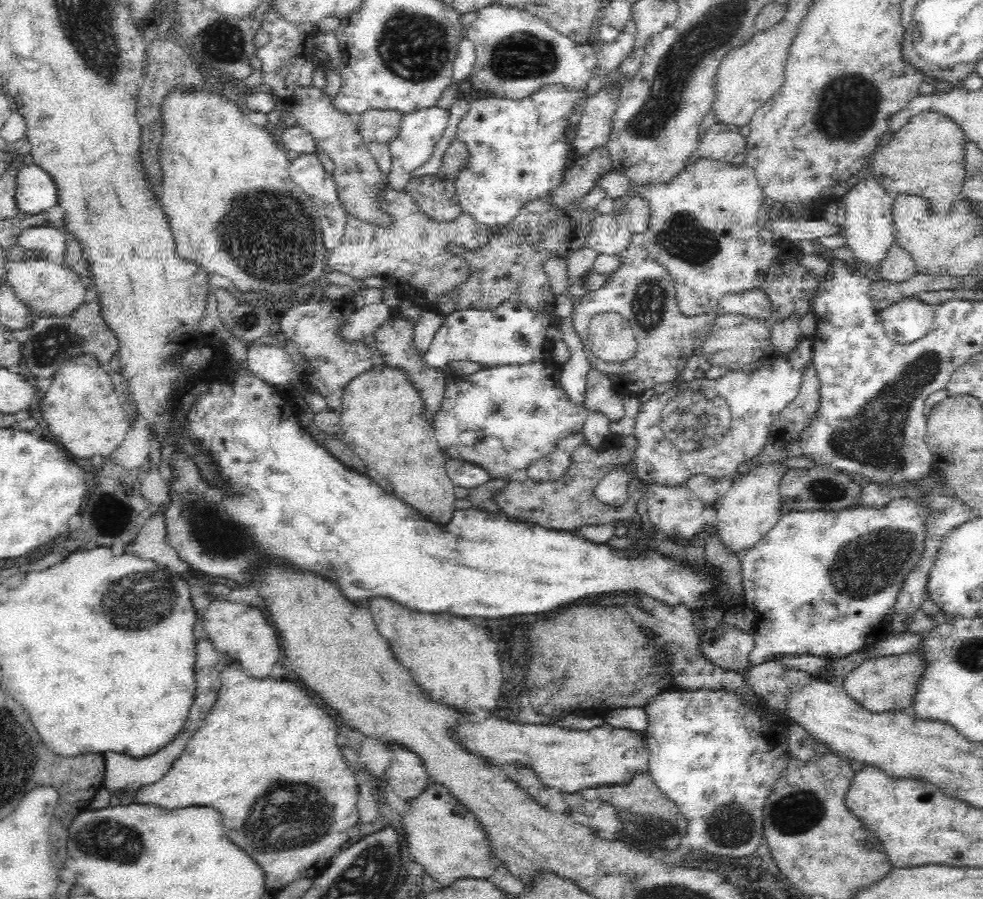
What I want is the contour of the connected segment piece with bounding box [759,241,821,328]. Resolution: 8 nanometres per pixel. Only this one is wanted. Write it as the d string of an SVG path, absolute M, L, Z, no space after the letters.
M780 241L777 244L779 251L772 259L772 264L765 274L764 283L759 288L768 299L769 313L765 315L766 320L764 321L769 328L772 328L777 322L784 322L790 316L801 318L802 322L804 316L814 315L813 302L816 299L818 288L821 286L821 281L815 277L813 272L798 262L800 250L794 245L794 242Z

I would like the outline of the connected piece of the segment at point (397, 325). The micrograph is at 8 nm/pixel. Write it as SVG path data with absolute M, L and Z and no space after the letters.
M402 313L392 314L388 321L384 322L375 332L376 348L384 355L386 365L390 368L399 368L409 378L412 388L420 395L425 403L425 410L430 414L430 418L436 416L440 411L443 394L445 391L446 373L425 365L423 355L414 348L414 323L408 321Z

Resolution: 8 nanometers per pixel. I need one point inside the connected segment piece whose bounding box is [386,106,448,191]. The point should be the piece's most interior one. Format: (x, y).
(420, 131)

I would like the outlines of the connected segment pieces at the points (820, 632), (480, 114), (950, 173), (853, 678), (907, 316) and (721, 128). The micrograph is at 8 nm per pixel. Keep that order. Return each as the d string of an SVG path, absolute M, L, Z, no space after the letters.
M898 498L882 510L861 505L842 512L790 511L781 515L776 526L739 560L745 606L756 616L756 648L750 654L752 666L776 656L845 657L886 635L896 614L897 594L904 577L920 558L926 515L919 503Z
M546 85L520 100L490 97L471 102L468 114L456 128L457 139L470 149L470 162L455 181L461 210L481 225L501 226L510 222L525 202L546 191L551 192L561 181L563 172L572 164L571 143L565 139L565 130L574 112L574 104L578 104L582 96L582 90L562 90L558 85Z
M924 111L918 113L904 124L896 134L892 134L888 144L880 146L871 155L872 176L877 183L891 196L897 194L916 194L927 200L931 214L936 212L946 212L954 202L959 199L960 188L962 188L962 178L965 170L965 136L962 129L945 114L936 111Z
M912 651L896 656L866 659L843 678L841 685L857 703L868 712L909 711L924 662Z
M906 298L876 312L884 333L899 344L911 344L933 328L935 307L917 298Z
M715 122L706 130L706 136L699 142L696 153L702 159L734 166L744 165L747 140L739 132L739 126Z

